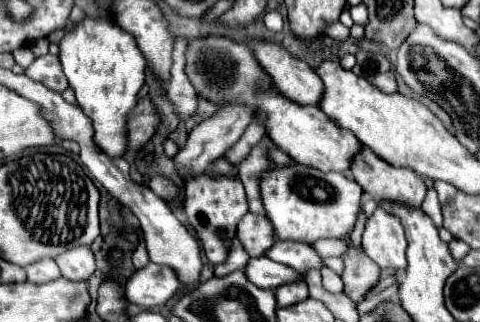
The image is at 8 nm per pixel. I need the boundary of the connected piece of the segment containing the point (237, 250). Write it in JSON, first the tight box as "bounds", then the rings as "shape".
{"bounds":[215,238,249,276],"shape":[[[233,238],[229,258],[223,264],[215,266],[215,276],[225,276],[225,274],[229,274],[229,272],[233,272],[237,268],[243,268],[247,262],[249,262],[249,254],[245,252],[241,240],[239,238]]]}

